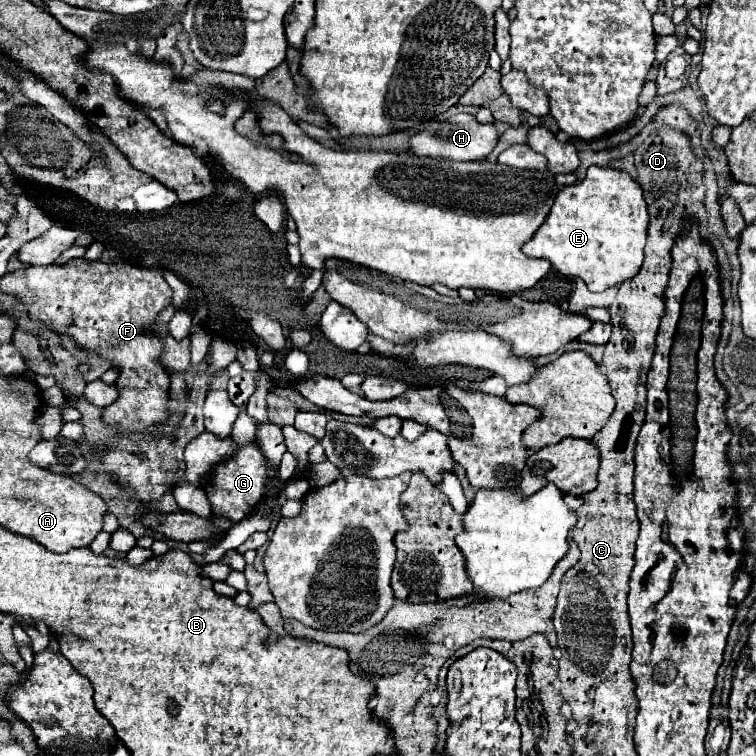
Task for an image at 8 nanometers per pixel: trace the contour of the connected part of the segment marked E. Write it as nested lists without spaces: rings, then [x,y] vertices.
[[[591,167],[581,183],[567,185],[557,193],[545,223],[523,245],[523,253],[529,257],[547,259],[551,269],[559,271],[563,277],[583,279],[591,291],[603,291],[635,277],[635,273],[641,269],[647,225],[647,203],[643,201],[641,187],[623,171],[615,171],[611,167]]]

